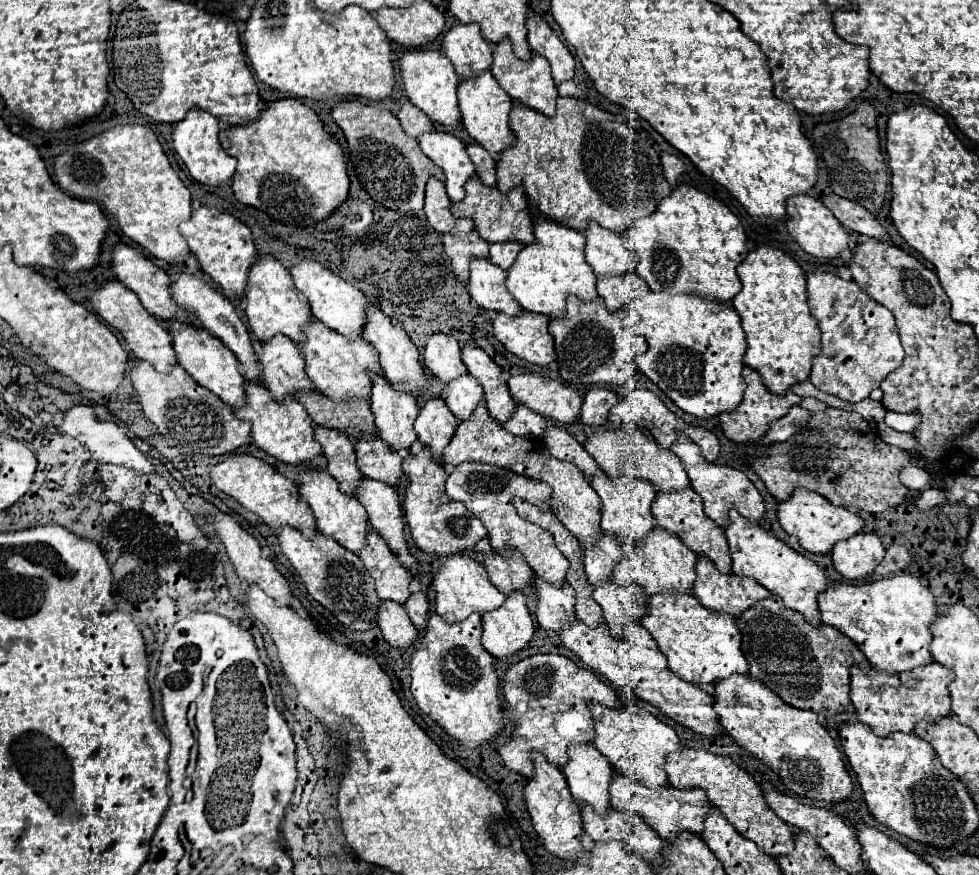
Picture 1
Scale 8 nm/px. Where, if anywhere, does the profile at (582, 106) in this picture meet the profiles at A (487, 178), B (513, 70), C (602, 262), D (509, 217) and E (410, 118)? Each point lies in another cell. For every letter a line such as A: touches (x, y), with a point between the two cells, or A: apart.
A: touches (495, 170)
B: touches (536, 109)
C: touches (602, 227)
D: touches (512, 188)
E: apart

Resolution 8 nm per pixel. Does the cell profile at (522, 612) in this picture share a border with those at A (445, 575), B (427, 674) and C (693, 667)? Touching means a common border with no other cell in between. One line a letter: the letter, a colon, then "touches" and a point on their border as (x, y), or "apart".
A: touches (495, 607)
B: touches (481, 641)
C: apart

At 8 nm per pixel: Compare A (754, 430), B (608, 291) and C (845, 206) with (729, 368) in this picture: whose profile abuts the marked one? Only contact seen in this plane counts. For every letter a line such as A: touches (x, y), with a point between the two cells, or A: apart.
A: touches (742, 394)
B: touches (639, 297)
C: apart

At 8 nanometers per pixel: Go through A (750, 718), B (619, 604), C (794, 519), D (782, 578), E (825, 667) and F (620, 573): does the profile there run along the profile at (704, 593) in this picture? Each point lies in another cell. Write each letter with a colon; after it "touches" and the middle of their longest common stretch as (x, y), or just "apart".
A: apart
B: apart
C: apart
D: touches (754, 579)
E: touches (752, 605)
F: touches (694, 573)

